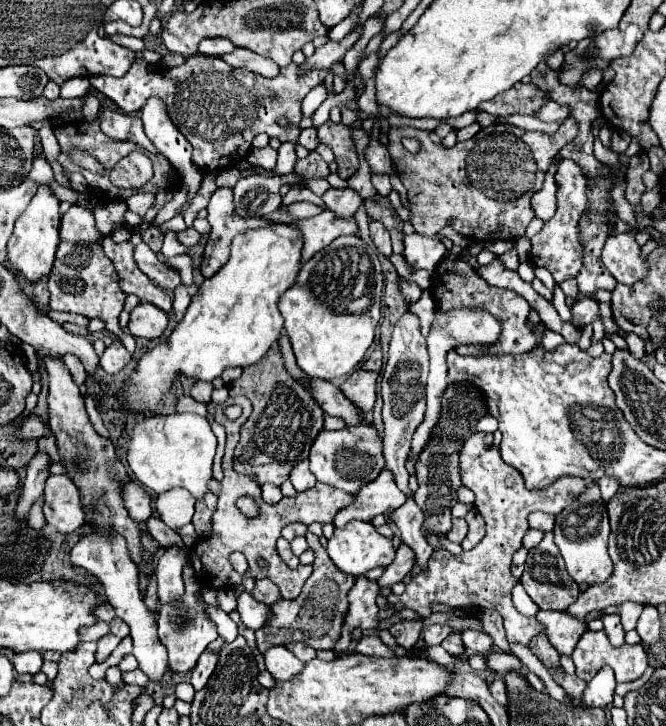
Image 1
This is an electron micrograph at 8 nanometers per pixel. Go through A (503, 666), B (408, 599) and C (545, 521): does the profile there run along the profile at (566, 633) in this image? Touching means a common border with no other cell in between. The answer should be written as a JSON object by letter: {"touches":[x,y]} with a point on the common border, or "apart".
{"A":"apart","B":{"touches":[539,623]},"C":"apart"}

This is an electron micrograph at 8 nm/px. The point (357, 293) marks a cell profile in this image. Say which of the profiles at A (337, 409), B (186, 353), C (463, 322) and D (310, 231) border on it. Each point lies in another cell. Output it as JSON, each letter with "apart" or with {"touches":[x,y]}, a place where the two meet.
{"A":{"touches":[320,378]},"B":{"touches":[282,294]},"C":"apart","D":{"touches":[326,246]}}

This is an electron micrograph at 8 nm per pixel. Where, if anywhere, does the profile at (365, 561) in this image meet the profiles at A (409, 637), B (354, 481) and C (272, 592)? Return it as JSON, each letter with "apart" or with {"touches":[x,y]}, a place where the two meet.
{"A":"apart","B":"apart","C":"apart"}

